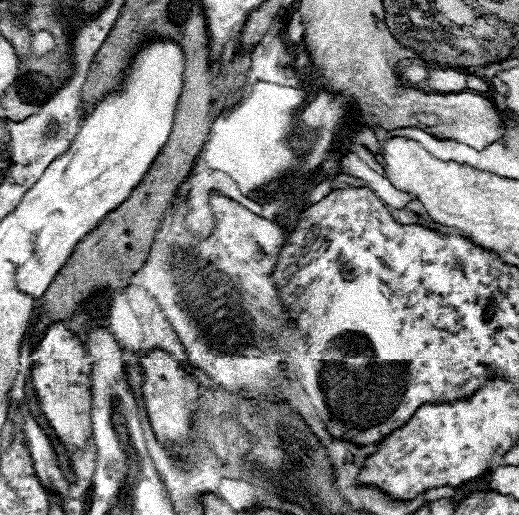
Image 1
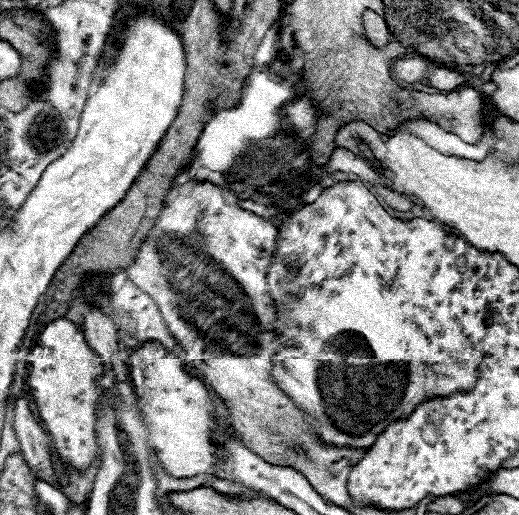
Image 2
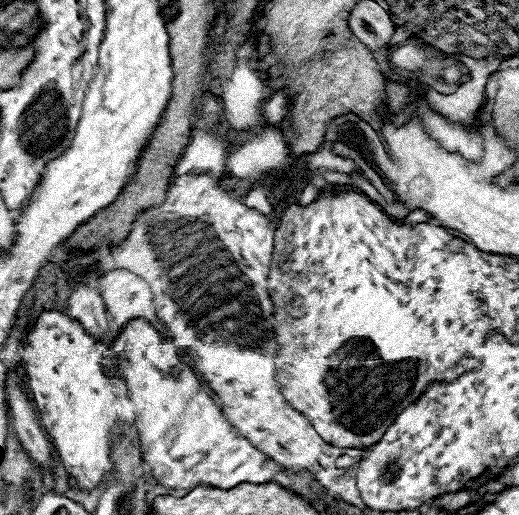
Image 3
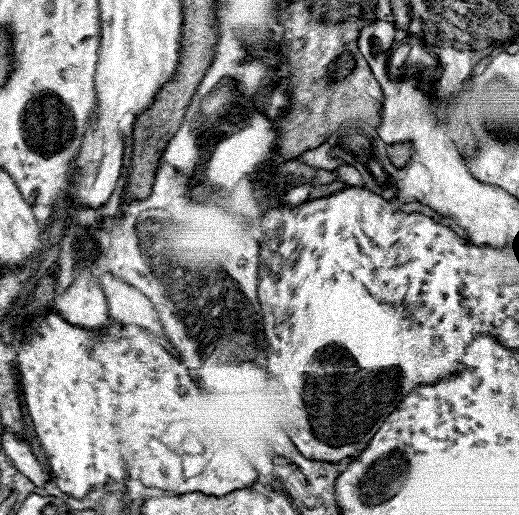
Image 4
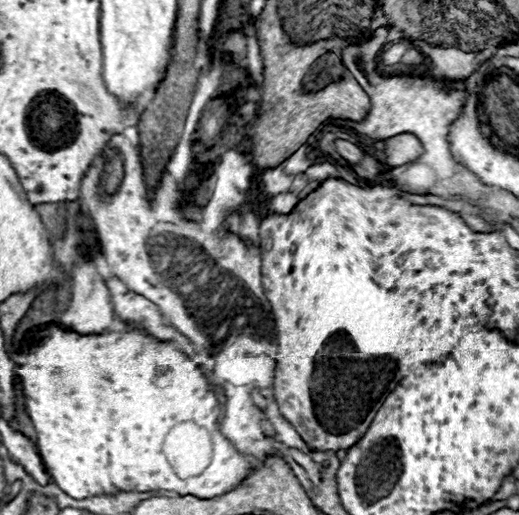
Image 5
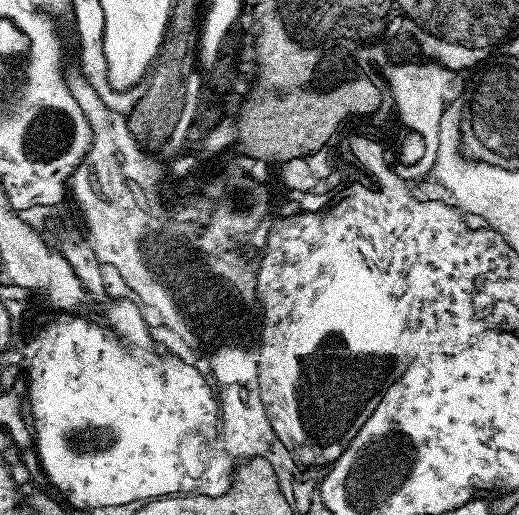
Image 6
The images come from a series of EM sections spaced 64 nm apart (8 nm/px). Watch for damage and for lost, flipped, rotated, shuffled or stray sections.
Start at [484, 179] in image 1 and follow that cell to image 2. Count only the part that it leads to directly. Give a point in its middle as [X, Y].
[497, 207]

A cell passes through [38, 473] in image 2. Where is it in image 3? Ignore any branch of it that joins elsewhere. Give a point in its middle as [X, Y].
[26, 424]

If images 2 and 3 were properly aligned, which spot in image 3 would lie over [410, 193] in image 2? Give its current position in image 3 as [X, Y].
[411, 202]

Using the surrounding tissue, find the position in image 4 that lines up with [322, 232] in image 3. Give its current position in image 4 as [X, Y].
[314, 227]

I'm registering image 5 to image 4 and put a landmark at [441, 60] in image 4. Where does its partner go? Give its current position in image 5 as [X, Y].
[441, 64]

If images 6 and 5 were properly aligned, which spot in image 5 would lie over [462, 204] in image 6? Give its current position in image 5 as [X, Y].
[473, 205]

